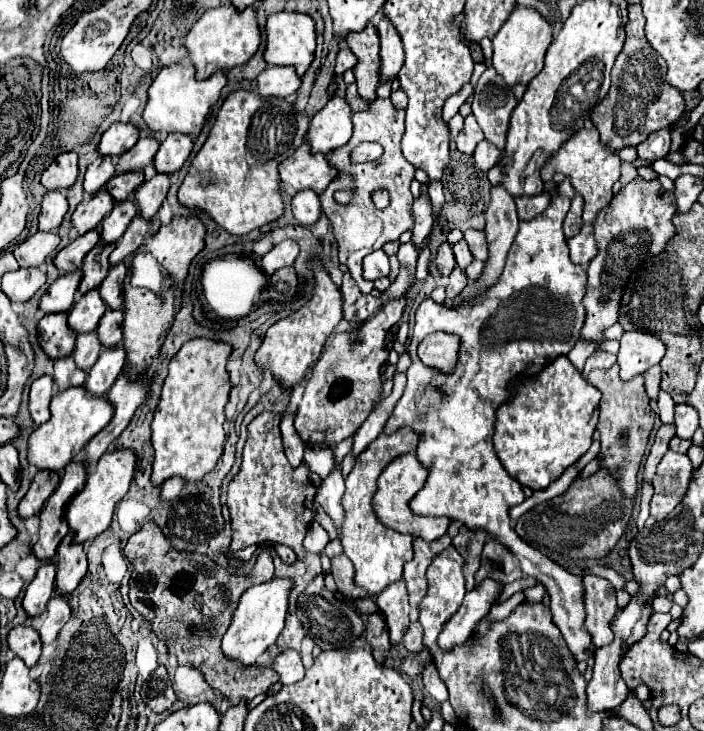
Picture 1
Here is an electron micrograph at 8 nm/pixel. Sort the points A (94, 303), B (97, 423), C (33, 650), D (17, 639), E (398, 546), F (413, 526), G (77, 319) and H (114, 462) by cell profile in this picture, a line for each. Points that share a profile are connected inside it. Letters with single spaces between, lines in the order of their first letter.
A G
B
C D
E
F
H

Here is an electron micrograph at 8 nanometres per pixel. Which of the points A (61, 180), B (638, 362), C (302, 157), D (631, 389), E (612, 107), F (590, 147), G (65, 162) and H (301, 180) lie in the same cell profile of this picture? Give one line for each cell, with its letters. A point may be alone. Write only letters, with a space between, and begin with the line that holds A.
A G
B
C H
D
E
F

